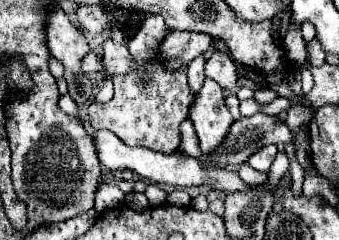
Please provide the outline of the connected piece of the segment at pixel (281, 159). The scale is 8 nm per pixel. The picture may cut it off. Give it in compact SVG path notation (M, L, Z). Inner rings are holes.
M279 150L277 156L275 156L275 160L273 160L273 164L271 164L271 170L269 170L269 180L271 180L273 186L277 186L279 178L287 172L287 164L289 164L287 162L287 154L283 150Z

